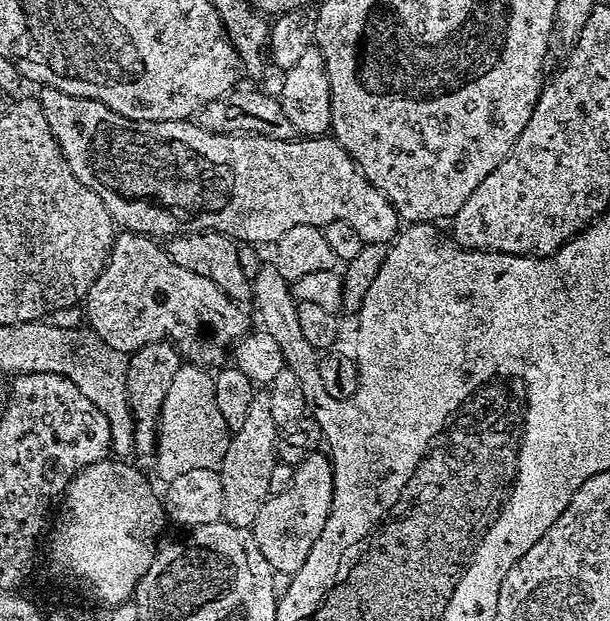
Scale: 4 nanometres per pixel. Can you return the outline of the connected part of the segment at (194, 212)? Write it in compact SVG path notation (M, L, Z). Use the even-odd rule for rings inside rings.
M43 87L39 92L42 93L37 93L36 99L44 110L44 118L48 118L48 126L52 126L52 134L56 138L68 166L72 166L72 174L76 174L76 178L80 178L80 182L84 182L84 186L88 186L88 190L92 190L100 197L104 206L108 206L115 225L121 226L123 229L139 234L153 234L158 238L163 238L162 236L173 238L187 232L223 232L235 242L247 240L252 244L250 246L266 244L269 240L270 243L277 242L285 232L292 230L292 226L300 226L301 224L321 226L333 220L348 222L348 226L355 227L356 232L367 244L389 245L400 231L400 217L397 209L394 208L394 203L375 186L373 181L364 175L354 157L333 138L275 138L259 134L213 132L208 128L203 128L193 119L133 120L111 112L110 108L104 106L104 102L99 100L64 94L64 90L56 90L55 88Z

